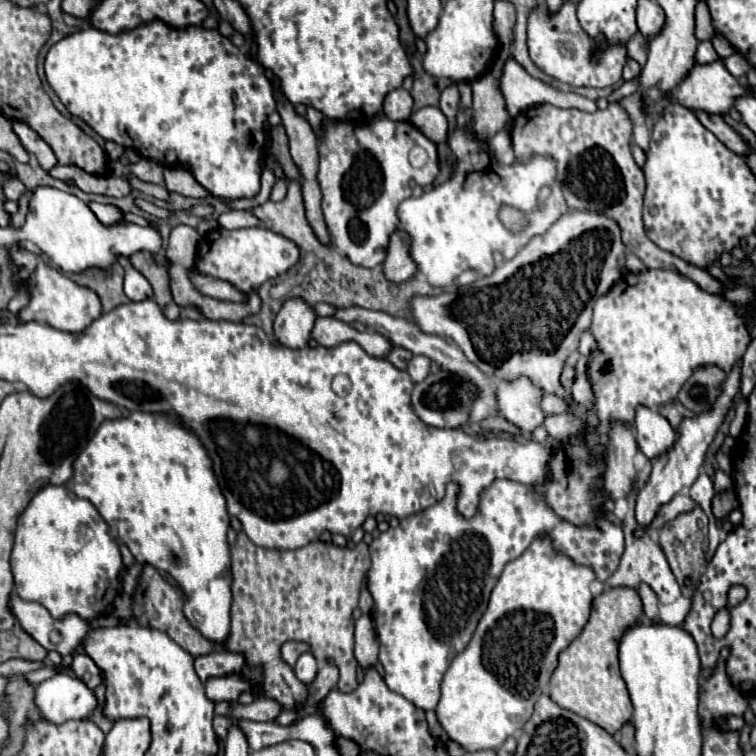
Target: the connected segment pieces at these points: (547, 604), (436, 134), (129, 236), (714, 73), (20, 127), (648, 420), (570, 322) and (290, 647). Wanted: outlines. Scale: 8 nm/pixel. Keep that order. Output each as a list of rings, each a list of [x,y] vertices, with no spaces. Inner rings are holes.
[[[534,540],[522,556],[504,566],[472,640],[460,654],[456,654],[440,686],[442,696],[434,712],[450,740],[458,742],[466,752],[500,748],[508,736],[514,736],[514,732],[526,724],[534,702],[542,694],[540,690],[550,682],[550,674],[558,662],[558,652],[562,652],[582,632],[588,620],[592,580],[592,568],[574,564],[568,556],[560,556],[552,548],[550,540]]]
[[[420,108],[410,116],[410,122],[436,144],[448,134],[448,122],[440,108]]]
[[[36,186],[32,192],[32,200],[30,200],[30,212],[26,216],[26,224],[20,230],[6,230],[8,234],[8,242],[6,246],[12,246],[12,242],[34,242],[50,260],[52,264],[62,270],[62,272],[82,272],[86,268],[102,268],[106,270],[118,256],[132,256],[138,250],[162,250],[162,236],[158,232],[158,228],[147,225],[138,226],[138,224],[123,222],[116,226],[104,226],[94,212],[90,210],[90,206],[86,202],[82,202],[80,198],[76,198],[74,194],[62,192],[58,188],[52,186]]]
[[[722,60],[696,64],[673,94],[688,109],[718,115],[726,114],[738,96],[746,96],[746,90],[726,70]]]
[[[14,120],[14,132],[20,136],[26,150],[40,162],[40,166],[44,170],[50,170],[50,168],[54,168],[58,164],[58,160],[54,156],[54,150],[26,122]]]
[[[646,406],[636,408],[634,428],[636,428],[638,448],[648,458],[656,458],[662,452],[670,450],[676,440],[676,434],[674,434],[674,428],[670,426],[670,422],[658,410],[652,410]]]
[[[568,212],[546,234],[534,236],[514,258],[496,266],[490,276],[480,276],[476,282],[460,286],[454,292],[442,292],[438,296],[412,296],[410,312],[422,332],[452,338],[466,358],[482,372],[504,380],[524,374],[536,386],[564,398],[568,408],[576,408],[570,390],[564,390],[560,384],[560,374],[570,352],[578,348],[582,332],[590,328],[594,302],[622,276],[624,264],[624,244],[620,240],[620,228],[614,220],[592,212]]]
[[[286,642],[282,646],[282,660],[288,662],[290,666],[294,666],[298,656],[304,654],[304,652],[310,652],[310,646],[306,642]]]

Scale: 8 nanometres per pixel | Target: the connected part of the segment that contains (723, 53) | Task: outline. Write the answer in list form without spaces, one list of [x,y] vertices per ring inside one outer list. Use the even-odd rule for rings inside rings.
[[[714,36],[712,38],[712,44],[714,44],[714,50],[718,52],[718,56],[724,60],[724,58],[728,58],[728,56],[732,56],[734,54],[734,48],[732,48],[732,44],[724,38],[724,36]]]

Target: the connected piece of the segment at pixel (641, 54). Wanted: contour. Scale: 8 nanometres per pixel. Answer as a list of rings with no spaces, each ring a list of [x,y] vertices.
[[[636,32],[628,42],[626,42],[626,48],[628,48],[628,56],[634,58],[640,66],[646,64],[646,56],[648,56],[648,40],[646,36],[642,36],[640,32]]]

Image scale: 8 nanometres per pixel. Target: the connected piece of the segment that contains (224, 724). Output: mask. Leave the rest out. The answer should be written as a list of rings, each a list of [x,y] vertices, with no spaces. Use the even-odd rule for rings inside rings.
[[[216,716],[216,718],[212,720],[212,728],[214,728],[214,732],[216,732],[220,738],[226,738],[230,724],[232,724],[232,720],[228,720],[226,716]]]

